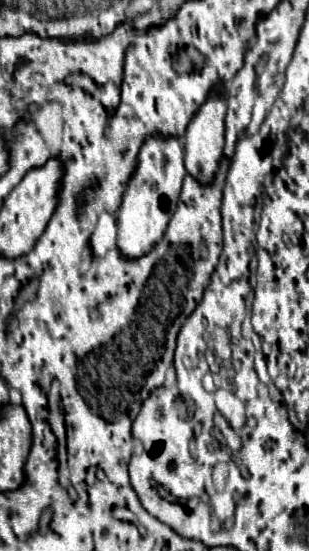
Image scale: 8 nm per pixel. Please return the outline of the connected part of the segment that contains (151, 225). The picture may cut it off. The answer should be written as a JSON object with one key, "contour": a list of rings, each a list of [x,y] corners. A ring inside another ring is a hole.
{"contour":[[[149,135],[139,149],[135,171],[117,211],[117,247],[123,257],[141,257],[163,237],[167,223],[175,213],[185,175],[187,171],[179,139],[171,135]]]}

